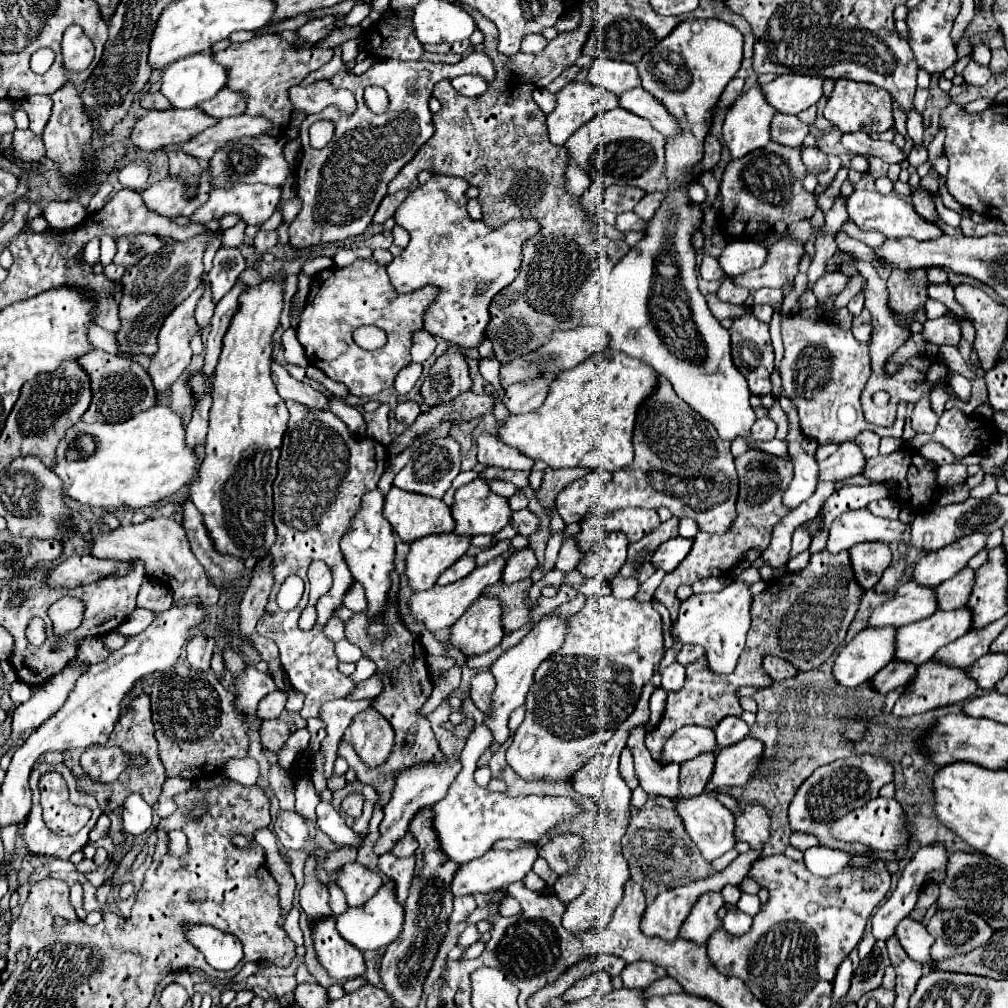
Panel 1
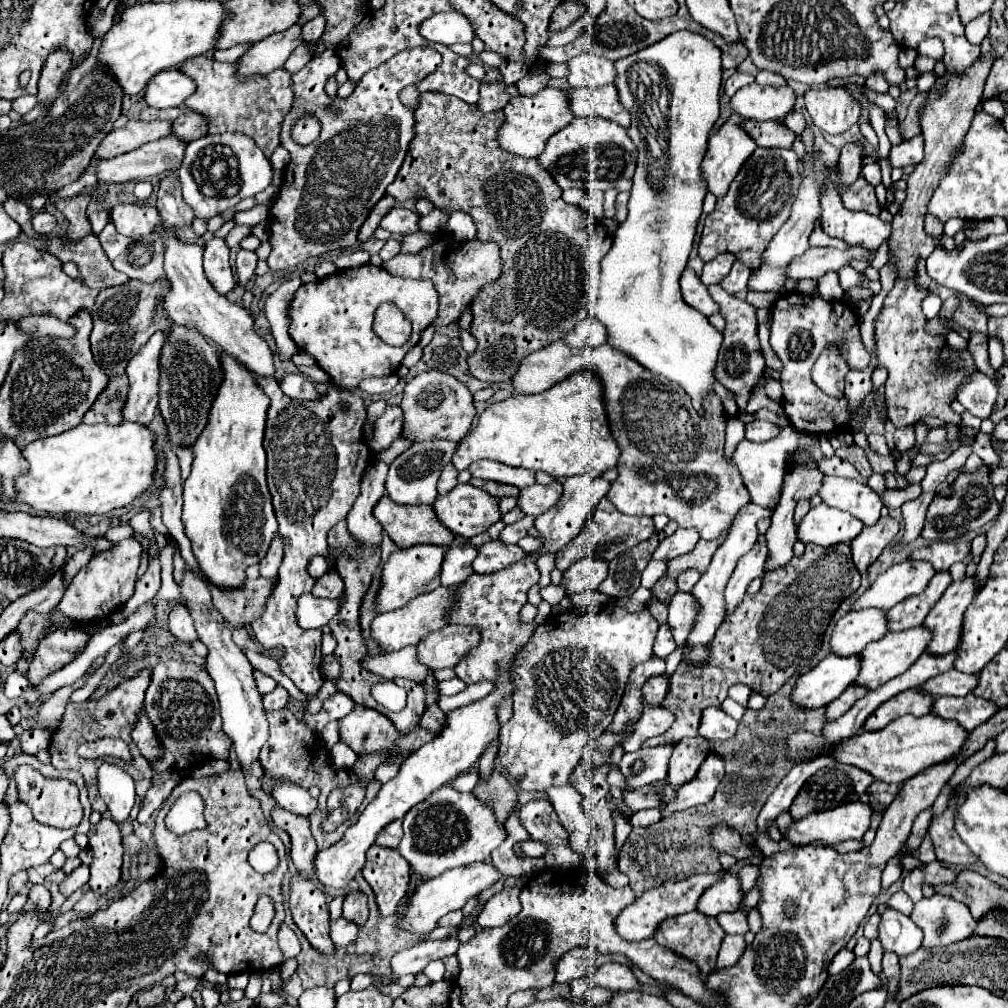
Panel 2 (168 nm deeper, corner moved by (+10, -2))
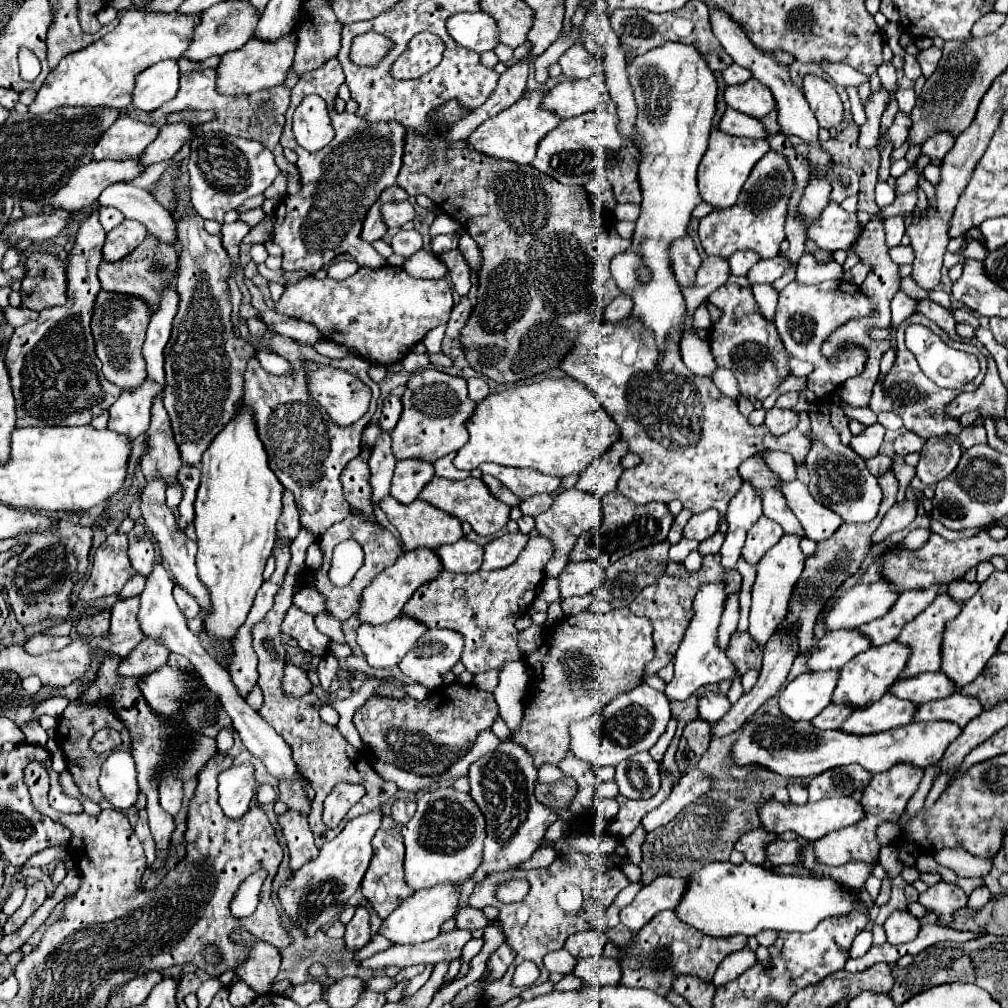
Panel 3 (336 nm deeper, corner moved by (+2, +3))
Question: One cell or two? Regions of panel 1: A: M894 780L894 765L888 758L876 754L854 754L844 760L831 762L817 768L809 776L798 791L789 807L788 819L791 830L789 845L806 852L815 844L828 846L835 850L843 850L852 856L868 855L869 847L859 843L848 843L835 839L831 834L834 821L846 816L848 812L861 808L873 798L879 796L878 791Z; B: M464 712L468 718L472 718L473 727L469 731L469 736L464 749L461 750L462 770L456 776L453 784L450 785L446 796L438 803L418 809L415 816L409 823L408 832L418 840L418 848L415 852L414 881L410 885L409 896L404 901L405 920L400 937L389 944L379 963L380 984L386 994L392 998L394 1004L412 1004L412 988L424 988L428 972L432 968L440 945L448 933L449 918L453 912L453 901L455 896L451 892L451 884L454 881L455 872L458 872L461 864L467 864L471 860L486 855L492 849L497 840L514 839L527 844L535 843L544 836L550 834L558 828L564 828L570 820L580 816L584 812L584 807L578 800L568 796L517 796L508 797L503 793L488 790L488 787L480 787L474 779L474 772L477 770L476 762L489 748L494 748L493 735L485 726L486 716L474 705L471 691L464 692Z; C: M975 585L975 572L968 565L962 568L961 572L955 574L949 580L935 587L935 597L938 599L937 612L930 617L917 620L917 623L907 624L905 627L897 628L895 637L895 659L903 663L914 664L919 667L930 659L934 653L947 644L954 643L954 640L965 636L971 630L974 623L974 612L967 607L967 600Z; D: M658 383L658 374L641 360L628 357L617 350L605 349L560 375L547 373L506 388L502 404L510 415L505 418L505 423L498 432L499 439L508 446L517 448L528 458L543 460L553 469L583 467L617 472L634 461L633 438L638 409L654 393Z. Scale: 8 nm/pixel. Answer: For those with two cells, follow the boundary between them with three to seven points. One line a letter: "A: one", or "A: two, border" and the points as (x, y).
A: two, border (792, 832), (810, 833), (816, 839), (816, 843)
B: two, border (433, 805), (433, 827), (437, 834), (438, 845), (448, 858), (460, 864)
C: two, border (966, 605), (964, 604), (955, 609), (939, 609)
D: two, border (555, 376), (549, 384), (545, 399), (536, 409), (526, 413), (510, 413)

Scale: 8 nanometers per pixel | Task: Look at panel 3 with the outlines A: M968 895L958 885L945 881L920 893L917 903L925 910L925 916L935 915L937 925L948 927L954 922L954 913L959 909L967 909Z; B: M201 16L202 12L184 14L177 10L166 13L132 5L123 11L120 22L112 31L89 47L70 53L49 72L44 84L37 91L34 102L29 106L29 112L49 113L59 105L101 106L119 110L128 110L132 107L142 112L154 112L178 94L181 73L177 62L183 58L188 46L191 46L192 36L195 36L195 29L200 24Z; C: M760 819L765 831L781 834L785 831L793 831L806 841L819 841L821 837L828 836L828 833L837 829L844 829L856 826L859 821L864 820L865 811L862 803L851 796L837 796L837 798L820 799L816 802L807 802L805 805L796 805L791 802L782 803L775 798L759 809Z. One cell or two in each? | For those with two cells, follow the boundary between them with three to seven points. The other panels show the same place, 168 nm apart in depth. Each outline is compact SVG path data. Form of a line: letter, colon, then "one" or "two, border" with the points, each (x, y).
A: one
B: two, border (177, 61), (175, 59), (159, 60), (148, 66), (134, 81), (131, 96), (132, 106)
C: one

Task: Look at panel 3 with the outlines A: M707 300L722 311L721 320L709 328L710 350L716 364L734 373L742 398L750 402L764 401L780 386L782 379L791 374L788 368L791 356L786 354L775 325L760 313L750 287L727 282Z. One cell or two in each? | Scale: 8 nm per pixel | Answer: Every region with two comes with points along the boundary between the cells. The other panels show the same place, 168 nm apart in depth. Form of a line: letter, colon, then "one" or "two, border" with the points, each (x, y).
A: one

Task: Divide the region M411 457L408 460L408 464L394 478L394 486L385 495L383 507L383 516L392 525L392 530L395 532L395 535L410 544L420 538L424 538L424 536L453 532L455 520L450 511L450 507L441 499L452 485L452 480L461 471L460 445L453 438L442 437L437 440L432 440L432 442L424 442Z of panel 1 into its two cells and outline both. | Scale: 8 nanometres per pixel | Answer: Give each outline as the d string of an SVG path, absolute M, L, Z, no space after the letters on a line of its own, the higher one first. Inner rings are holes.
M445 437L424 442L408 460L408 464L398 472L394 478L394 486L406 492L415 492L423 496L442 499L449 490L452 480L460 473L461 451L460 445L453 438Z
M392 486L390 492L385 495L383 516L392 525L395 535L410 544L424 536L453 532L455 528L450 507L443 500L415 492L406 492L397 486Z

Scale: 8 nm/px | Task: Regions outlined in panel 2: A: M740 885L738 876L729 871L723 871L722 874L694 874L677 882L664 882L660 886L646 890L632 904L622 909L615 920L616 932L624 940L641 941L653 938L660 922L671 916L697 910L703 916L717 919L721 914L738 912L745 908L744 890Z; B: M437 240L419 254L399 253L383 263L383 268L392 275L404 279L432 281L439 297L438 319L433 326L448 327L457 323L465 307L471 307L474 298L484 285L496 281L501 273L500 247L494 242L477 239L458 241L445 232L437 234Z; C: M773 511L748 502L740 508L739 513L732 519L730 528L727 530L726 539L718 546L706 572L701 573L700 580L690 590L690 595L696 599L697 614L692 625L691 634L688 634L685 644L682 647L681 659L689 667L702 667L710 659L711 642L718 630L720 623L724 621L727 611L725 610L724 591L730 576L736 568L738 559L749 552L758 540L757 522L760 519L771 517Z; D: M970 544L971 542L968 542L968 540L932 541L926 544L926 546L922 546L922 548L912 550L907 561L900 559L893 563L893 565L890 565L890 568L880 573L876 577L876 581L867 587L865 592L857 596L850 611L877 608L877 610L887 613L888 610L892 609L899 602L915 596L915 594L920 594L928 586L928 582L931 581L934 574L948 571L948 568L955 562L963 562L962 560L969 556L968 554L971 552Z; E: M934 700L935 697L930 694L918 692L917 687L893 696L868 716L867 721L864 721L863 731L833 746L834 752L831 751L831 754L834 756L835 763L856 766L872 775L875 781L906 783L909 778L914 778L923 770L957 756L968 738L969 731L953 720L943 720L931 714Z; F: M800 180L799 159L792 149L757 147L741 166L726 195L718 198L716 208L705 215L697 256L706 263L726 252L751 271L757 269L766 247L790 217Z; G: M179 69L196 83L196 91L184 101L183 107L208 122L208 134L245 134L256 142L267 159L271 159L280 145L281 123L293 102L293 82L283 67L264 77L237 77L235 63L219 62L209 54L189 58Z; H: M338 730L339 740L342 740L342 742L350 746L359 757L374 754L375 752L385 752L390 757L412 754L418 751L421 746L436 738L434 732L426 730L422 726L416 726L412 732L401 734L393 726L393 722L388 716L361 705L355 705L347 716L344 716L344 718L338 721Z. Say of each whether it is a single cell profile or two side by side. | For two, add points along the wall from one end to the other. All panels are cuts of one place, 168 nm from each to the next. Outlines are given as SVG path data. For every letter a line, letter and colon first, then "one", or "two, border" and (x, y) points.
A: two, border (722, 874), (699, 896), (695, 903), (695, 909)
B: one
C: one
D: two, border (907, 561), (927, 561), (937, 572)
E: two, border (930, 713), (921, 716), (900, 715), (879, 729), (863, 731)
F: one
G: one
H: one

